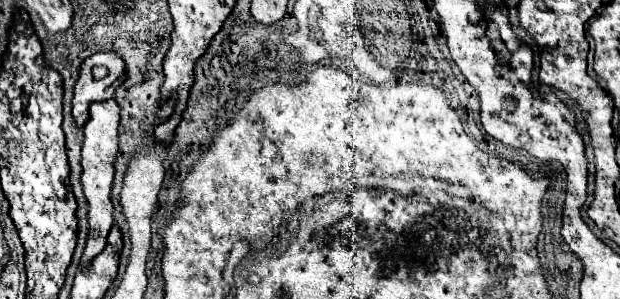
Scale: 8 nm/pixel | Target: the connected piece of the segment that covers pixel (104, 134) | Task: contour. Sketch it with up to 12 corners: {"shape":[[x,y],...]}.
{"shape":[[90,105],[84,125],[82,189],[90,233],[88,269],[112,229],[110,187],[120,107]]}

